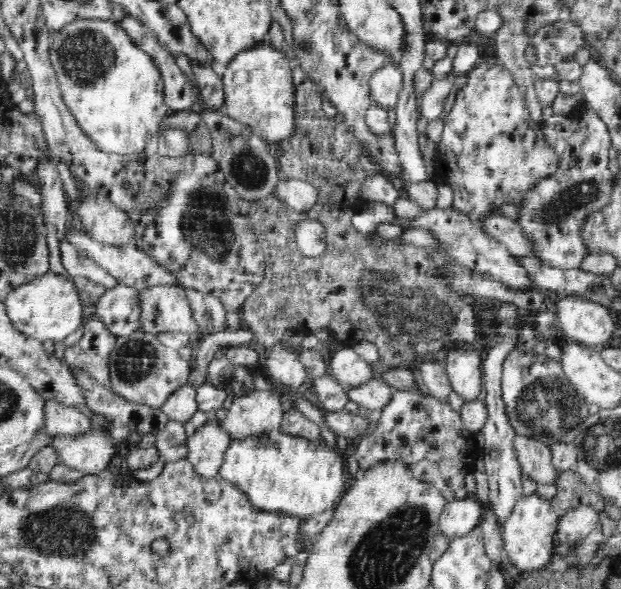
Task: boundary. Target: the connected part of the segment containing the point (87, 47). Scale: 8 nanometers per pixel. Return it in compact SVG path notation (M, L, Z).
M80 19L64 25L51 36L49 59L57 74L63 101L86 136L102 152L124 158L139 155L146 148L148 140L158 132L160 122L173 112L165 103L160 69L114 21Z

